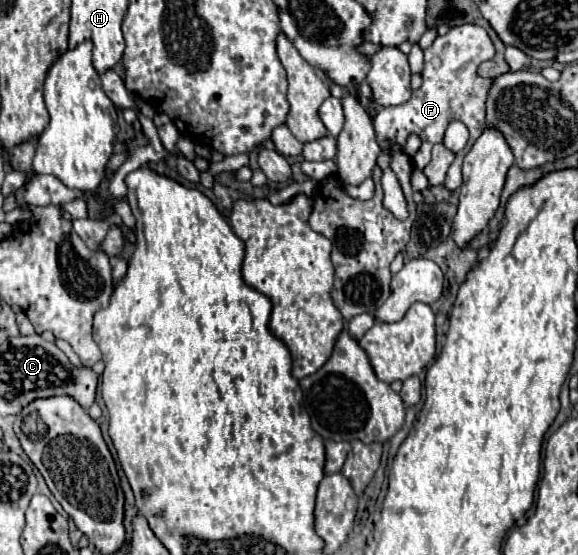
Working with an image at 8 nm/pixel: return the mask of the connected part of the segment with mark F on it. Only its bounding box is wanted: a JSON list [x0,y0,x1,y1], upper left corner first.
[374,24,494,190]

